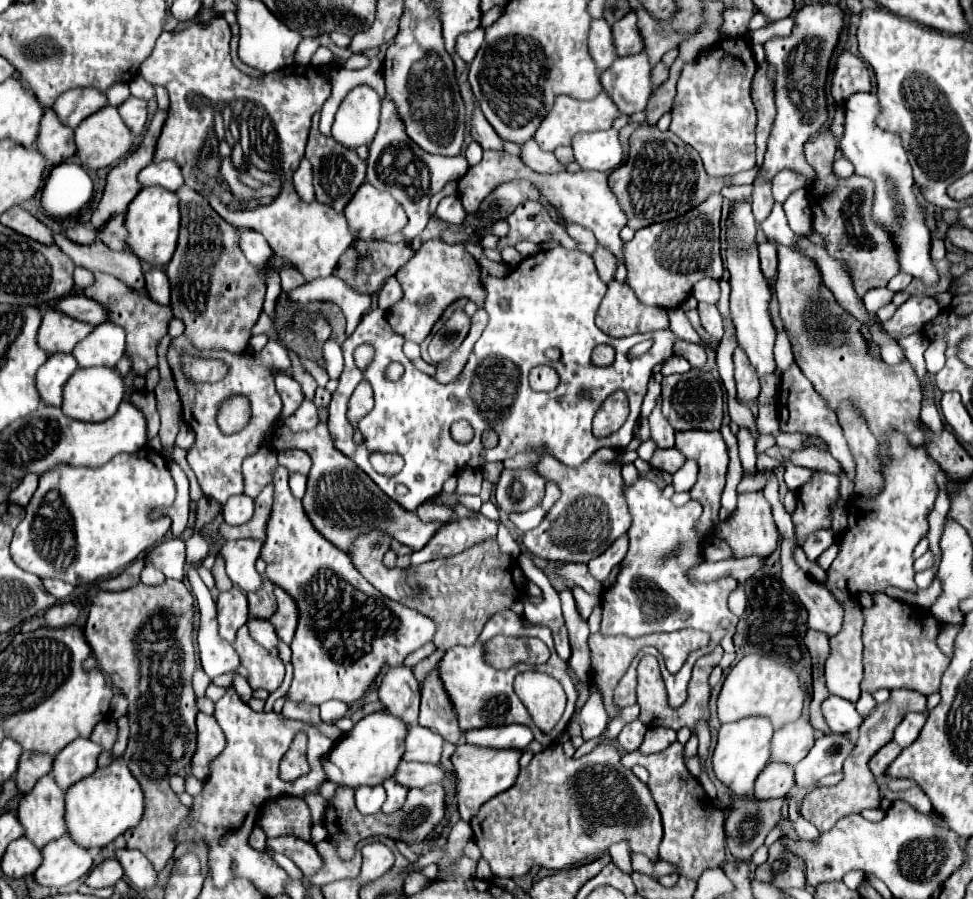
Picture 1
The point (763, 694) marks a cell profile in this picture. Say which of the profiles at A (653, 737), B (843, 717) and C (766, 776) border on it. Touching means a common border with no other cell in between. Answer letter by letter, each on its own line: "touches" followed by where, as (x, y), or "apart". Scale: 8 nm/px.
A: apart
B: apart
C: apart

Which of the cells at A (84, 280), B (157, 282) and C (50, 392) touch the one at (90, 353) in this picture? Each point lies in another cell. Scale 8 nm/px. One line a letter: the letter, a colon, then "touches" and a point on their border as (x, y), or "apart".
A: apart
B: apart
C: touches (75, 360)

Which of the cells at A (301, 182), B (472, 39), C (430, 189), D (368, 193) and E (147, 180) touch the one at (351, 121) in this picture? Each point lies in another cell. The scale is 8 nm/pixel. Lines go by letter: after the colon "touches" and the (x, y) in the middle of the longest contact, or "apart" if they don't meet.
A: apart
B: apart
C: touches (378, 123)
D: apart
E: apart

